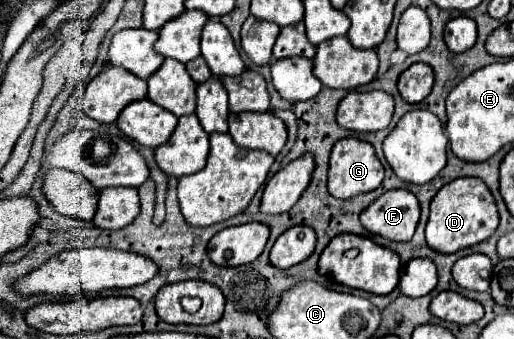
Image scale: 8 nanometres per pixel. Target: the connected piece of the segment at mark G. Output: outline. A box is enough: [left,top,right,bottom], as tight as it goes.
[329,139,383,199]

